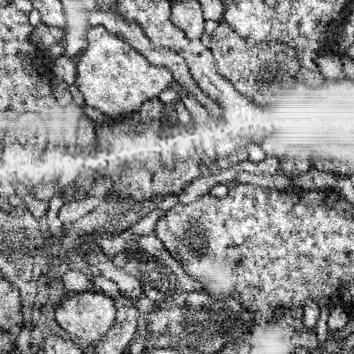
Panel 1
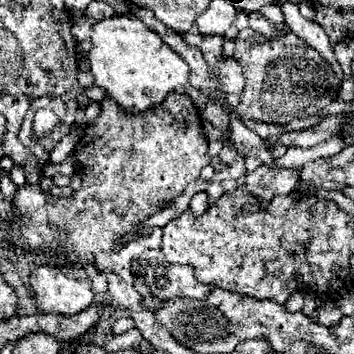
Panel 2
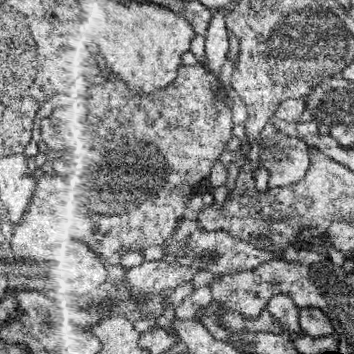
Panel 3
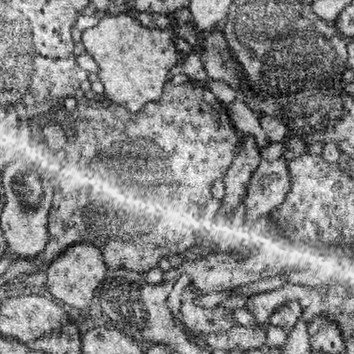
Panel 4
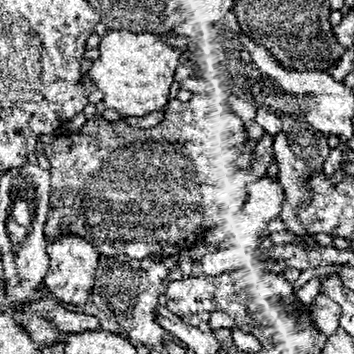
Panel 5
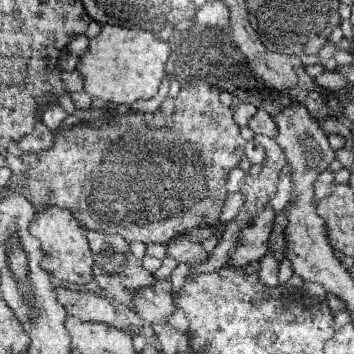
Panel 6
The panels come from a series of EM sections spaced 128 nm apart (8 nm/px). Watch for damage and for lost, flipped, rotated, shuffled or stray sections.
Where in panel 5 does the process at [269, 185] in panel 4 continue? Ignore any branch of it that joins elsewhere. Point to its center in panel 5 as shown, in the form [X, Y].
[266, 198]

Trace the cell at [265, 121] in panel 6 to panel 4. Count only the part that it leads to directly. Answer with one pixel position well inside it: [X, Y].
[277, 131]

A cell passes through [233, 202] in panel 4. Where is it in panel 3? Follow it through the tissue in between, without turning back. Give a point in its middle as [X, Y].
[288, 43]

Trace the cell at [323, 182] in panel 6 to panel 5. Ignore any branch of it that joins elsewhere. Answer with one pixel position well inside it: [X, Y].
[334, 162]

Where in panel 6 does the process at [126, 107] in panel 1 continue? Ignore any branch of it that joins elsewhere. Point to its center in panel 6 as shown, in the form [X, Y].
[121, 66]

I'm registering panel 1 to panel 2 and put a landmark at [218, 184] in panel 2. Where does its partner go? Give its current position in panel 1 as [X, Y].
[224, 180]

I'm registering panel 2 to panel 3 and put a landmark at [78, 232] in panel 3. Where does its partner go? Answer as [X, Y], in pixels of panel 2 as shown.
[56, 250]

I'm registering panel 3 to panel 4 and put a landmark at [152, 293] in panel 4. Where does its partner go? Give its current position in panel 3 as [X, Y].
[147, 274]

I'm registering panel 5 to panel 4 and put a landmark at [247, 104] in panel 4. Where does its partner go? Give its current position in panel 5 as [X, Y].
[251, 99]

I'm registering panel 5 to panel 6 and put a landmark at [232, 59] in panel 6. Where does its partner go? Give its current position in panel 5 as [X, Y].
[228, 52]

